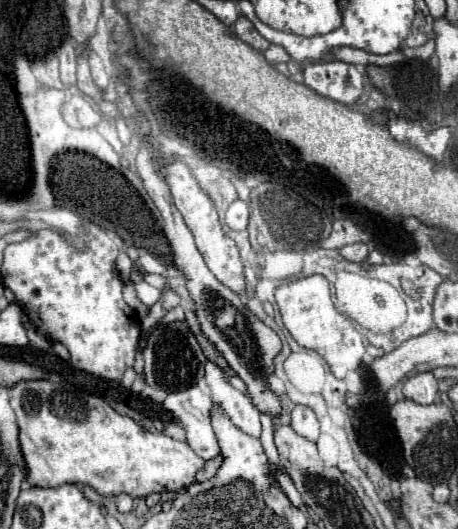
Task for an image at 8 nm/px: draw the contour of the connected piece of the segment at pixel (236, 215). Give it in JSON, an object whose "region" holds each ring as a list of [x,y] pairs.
{"region":[[[234,201],[226,211],[226,225],[232,231],[244,231],[250,219],[250,203],[248,201]]]}

